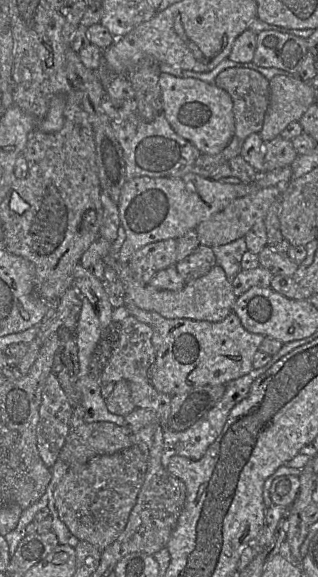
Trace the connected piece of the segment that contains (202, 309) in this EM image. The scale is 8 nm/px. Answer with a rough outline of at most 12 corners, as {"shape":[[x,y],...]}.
{"shape":[[99,236],[80,263],[112,267],[125,305],[167,319],[221,322],[237,297],[216,264],[179,291],[140,283]]}

